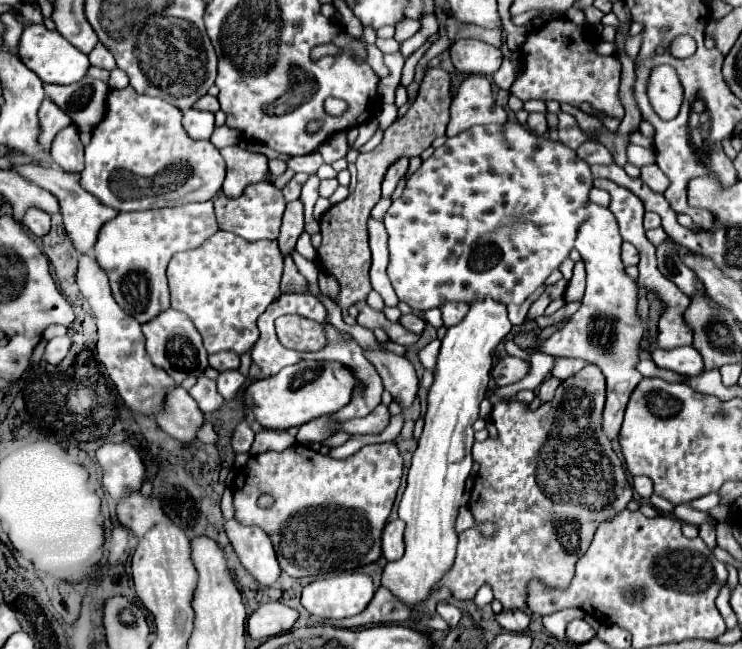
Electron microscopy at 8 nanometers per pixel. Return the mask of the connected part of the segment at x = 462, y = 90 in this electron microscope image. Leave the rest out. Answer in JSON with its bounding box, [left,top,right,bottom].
[447,76,507,136]

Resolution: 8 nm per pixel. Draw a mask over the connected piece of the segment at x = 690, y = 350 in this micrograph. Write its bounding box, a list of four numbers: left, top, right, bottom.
[653,346,703,376]

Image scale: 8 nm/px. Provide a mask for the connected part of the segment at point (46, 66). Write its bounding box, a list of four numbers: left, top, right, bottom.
[19,24,91,84]

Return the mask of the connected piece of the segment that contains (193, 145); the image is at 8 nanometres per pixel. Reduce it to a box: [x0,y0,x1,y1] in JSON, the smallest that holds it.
[81,86,225,212]

